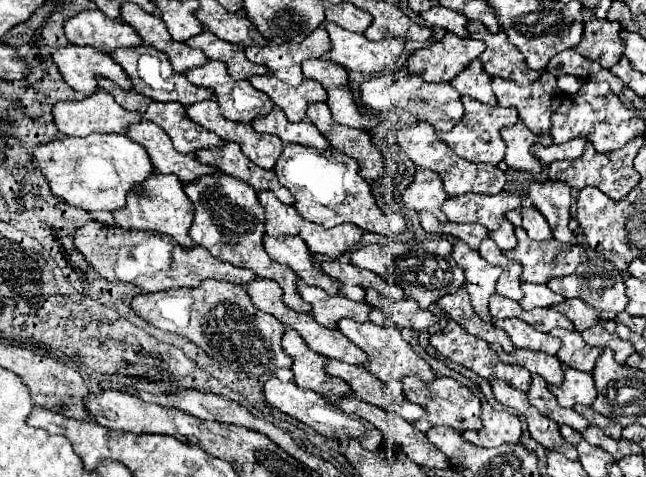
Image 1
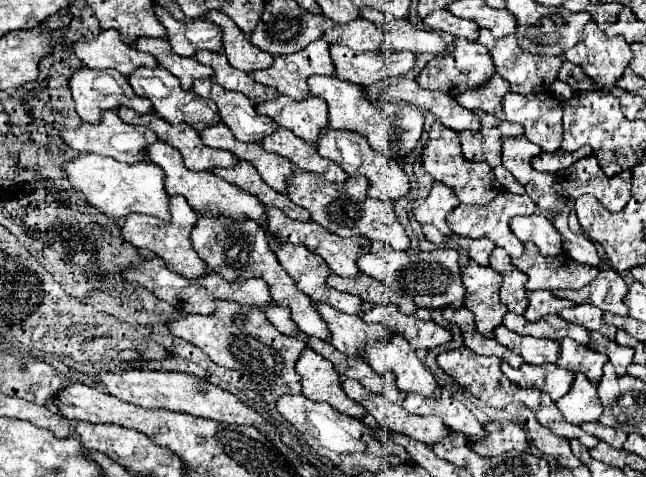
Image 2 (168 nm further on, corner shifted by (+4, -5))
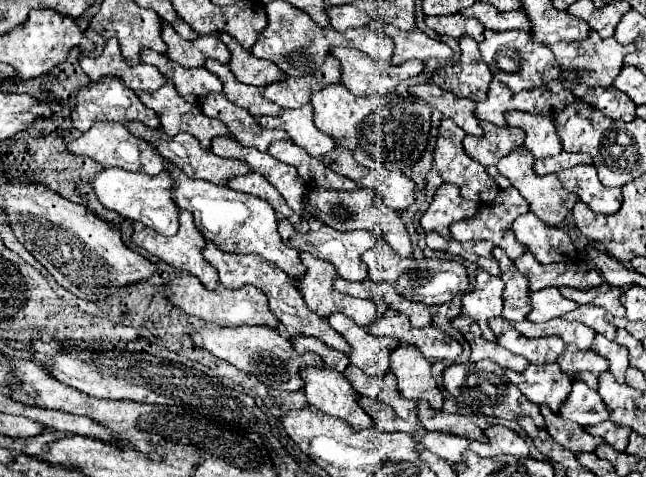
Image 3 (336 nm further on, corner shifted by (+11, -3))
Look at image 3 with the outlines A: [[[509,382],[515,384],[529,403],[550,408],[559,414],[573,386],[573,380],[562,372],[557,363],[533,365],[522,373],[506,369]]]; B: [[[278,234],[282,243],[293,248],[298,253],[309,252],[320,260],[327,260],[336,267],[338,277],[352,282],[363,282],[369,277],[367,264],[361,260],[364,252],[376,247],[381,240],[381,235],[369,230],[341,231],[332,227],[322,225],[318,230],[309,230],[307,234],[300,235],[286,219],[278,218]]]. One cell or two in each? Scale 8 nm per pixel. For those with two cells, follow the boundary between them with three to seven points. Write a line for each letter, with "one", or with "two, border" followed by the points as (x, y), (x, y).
A: one
B: one

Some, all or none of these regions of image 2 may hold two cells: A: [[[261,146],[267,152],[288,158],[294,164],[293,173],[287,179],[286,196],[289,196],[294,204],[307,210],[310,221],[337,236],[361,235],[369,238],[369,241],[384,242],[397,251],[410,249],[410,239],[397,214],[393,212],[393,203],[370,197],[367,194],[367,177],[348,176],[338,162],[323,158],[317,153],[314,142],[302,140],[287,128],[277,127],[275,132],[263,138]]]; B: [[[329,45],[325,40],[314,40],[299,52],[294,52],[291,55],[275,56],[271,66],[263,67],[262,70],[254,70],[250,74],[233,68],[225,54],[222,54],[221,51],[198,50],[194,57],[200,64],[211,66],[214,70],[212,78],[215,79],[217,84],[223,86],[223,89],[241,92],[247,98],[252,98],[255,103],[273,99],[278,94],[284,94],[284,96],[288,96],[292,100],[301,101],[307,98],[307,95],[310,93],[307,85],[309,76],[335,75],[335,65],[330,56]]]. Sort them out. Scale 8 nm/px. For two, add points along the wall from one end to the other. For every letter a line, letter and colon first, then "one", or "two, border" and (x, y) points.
A: two, border (294, 167), (299, 166), (314, 171), (330, 180), (344, 180), (348, 176)
B: two, border (249, 75), (257, 82), (272, 86), (278, 93)

